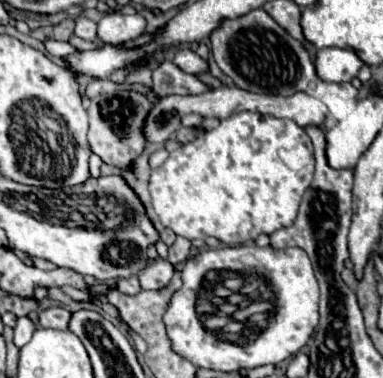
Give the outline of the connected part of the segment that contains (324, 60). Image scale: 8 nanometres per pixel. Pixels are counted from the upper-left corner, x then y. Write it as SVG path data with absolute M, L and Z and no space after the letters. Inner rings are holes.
M322 48L316 52L316 72L326 82L350 82L362 68L362 60L354 50Z

